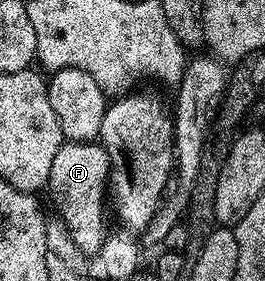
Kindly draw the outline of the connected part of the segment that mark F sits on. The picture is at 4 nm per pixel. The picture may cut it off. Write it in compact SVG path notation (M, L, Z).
M97 140L66 141L60 151L56 151L56 159L52 159L48 194L54 200L57 220L68 227L72 243L76 243L76 247L91 259L101 254L108 236L106 225L102 222L102 195L105 191L107 194L111 173L111 155Z

